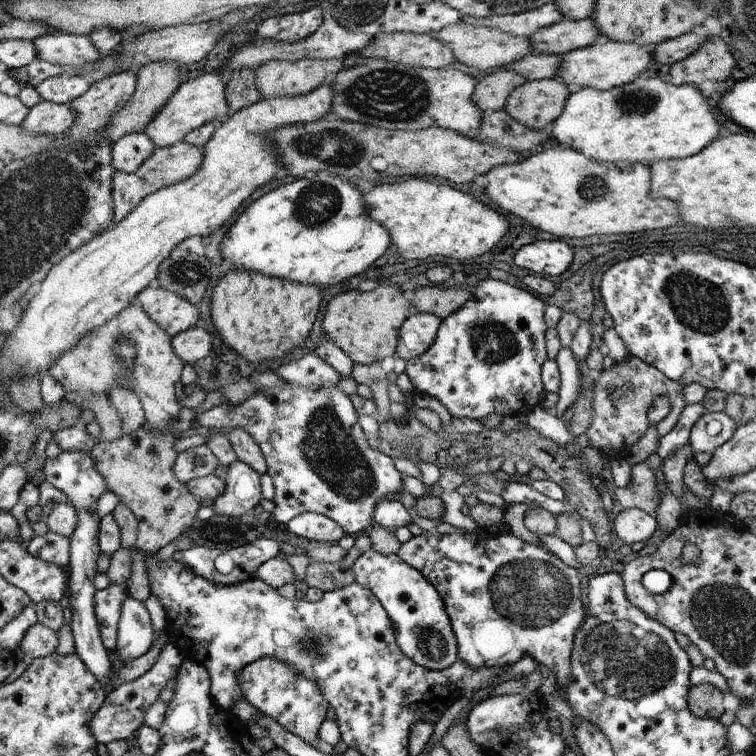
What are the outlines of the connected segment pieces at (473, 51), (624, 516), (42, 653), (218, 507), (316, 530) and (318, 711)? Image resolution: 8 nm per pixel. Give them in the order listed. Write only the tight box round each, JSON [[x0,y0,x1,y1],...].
[[432,21,534,71],[613,509,658,544],[19,623,57,660],[212,460,262,517],[286,512,345,543],[239,657,329,744]]

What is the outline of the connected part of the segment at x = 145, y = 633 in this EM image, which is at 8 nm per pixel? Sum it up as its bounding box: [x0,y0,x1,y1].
[113,597,154,666]

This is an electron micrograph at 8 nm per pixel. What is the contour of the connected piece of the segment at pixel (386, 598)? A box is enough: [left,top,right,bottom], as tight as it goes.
[352,549,457,671]

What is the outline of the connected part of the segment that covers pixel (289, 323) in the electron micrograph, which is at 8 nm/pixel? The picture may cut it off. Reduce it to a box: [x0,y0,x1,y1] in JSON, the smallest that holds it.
[210,267,320,362]

